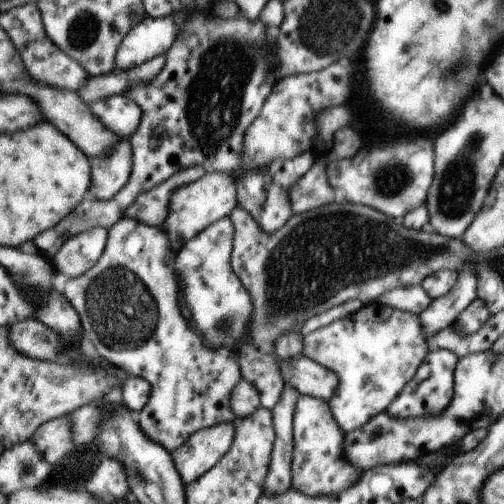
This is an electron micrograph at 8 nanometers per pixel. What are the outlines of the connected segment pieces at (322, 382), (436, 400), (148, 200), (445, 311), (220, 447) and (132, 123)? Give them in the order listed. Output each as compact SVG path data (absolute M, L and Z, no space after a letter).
M304 353L281 362L280 374L284 382L292 384L300 395L306 394L324 400L330 400L334 396L340 382L336 374L310 360Z
M433 347L424 362L420 364L416 374L410 380L408 386L404 386L402 392L398 394L398 398L390 403L387 408L388 414L392 418L418 418L418 416L426 416L426 414L440 414L444 408L448 408L452 396L454 396L454 371L456 363L458 362L457 356L446 349L438 349Z
M197 165L196 168L183 169L176 172L171 179L166 180L150 191L140 195L134 204L125 213L126 218L143 221L144 224L163 227L164 220L168 216L168 204L175 191L195 183L206 174L206 170Z
M466 264L458 273L452 290L440 298L433 299L428 308L418 314L420 324L423 325L424 336L429 341L441 330L452 325L460 312L466 310L470 303L478 297L477 282L472 265Z
M235 422L217 424L215 427L195 432L191 435L192 440L188 439L184 443L184 448L171 452L172 456L176 456L175 467L180 470L185 486L202 478L219 462L230 450L234 434L236 434Z
M119 94L88 104L92 113L118 137L129 140L143 120L143 110L131 97Z

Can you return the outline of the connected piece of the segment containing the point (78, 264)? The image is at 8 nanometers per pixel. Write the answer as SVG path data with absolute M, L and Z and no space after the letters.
M96 227L65 240L52 256L56 272L70 279L90 271L104 252L107 236L107 228Z

